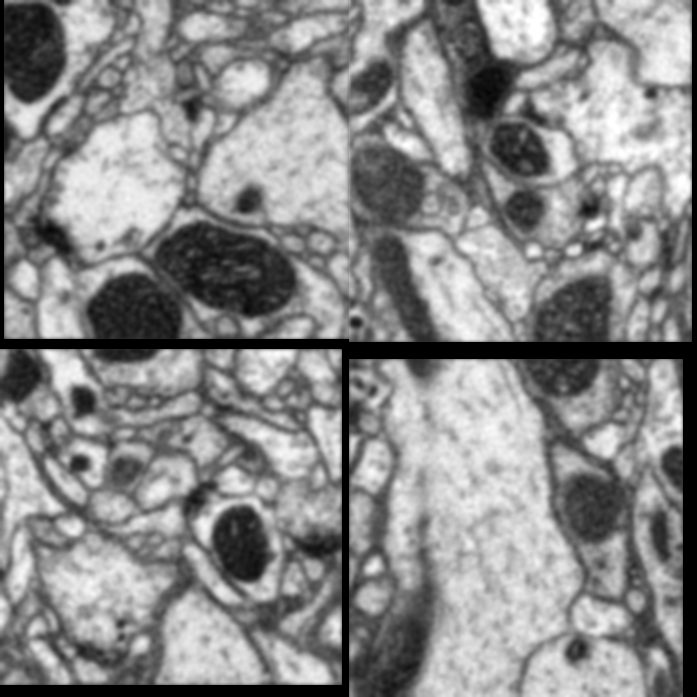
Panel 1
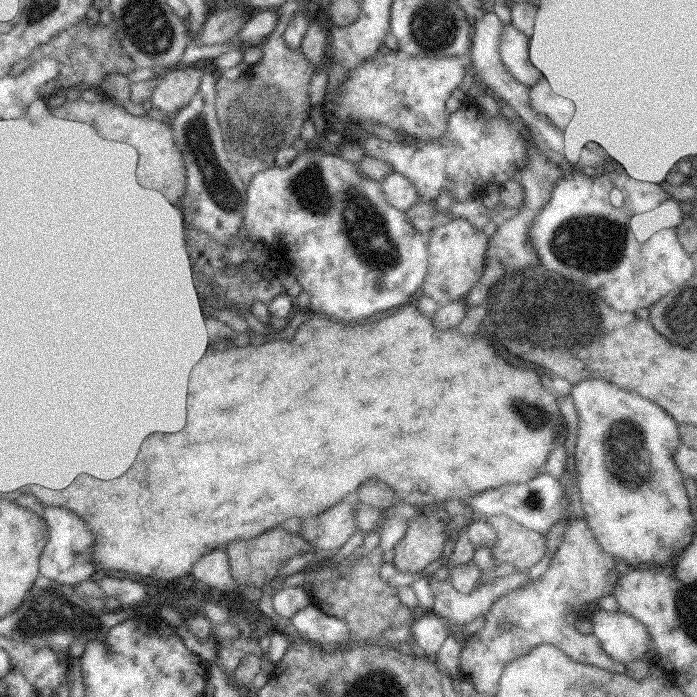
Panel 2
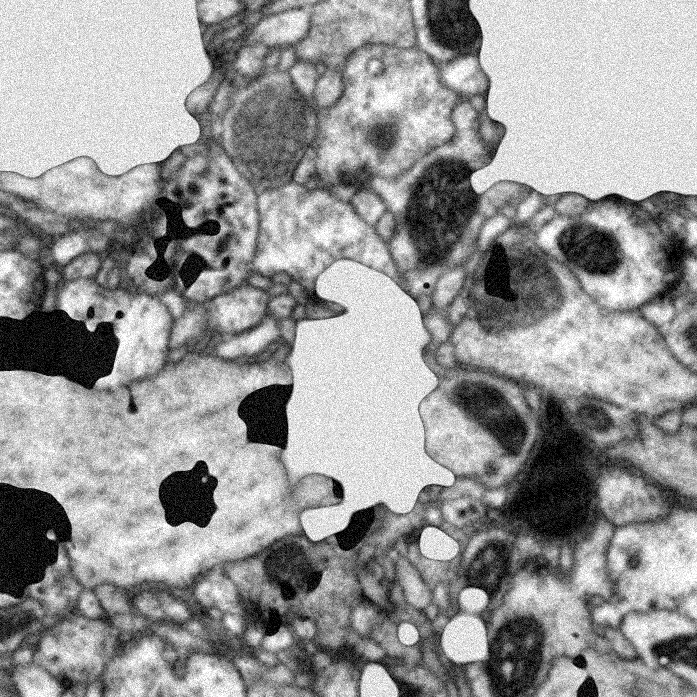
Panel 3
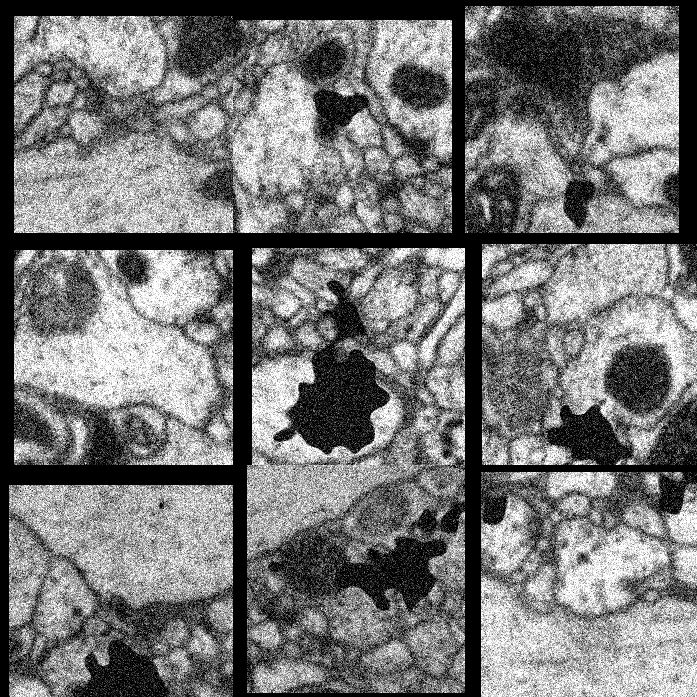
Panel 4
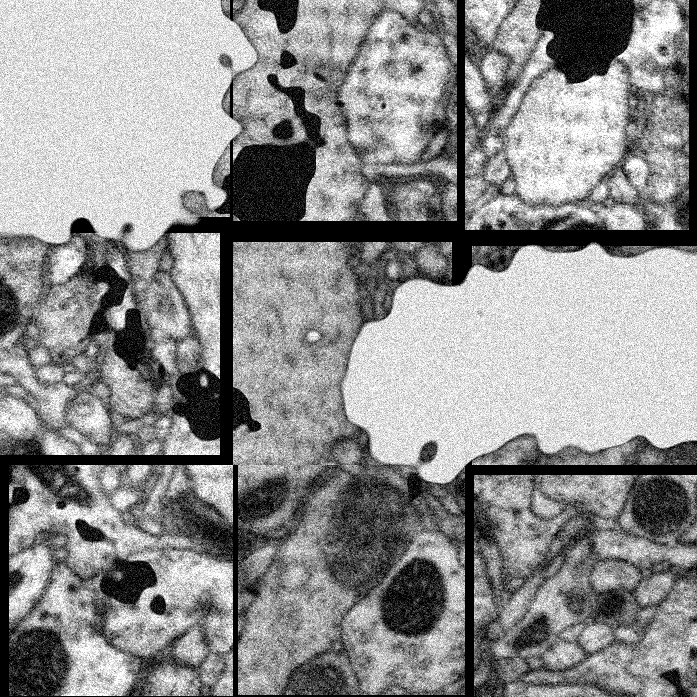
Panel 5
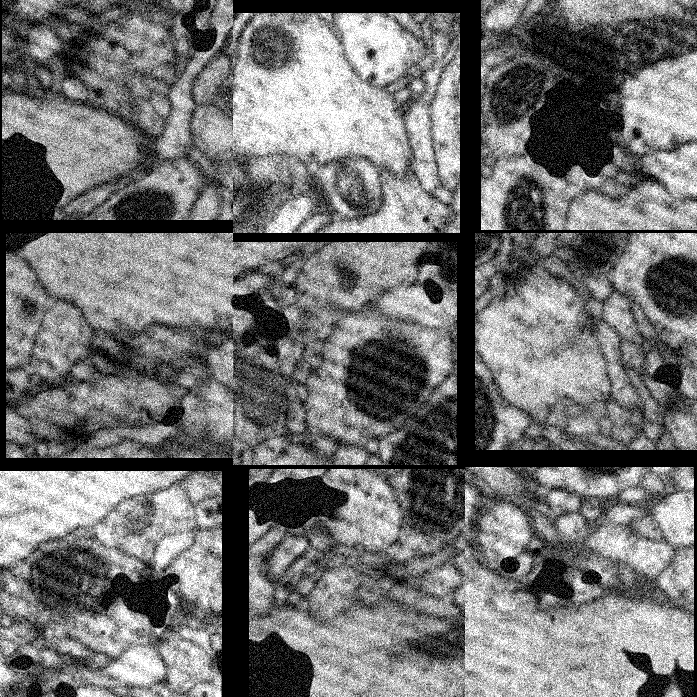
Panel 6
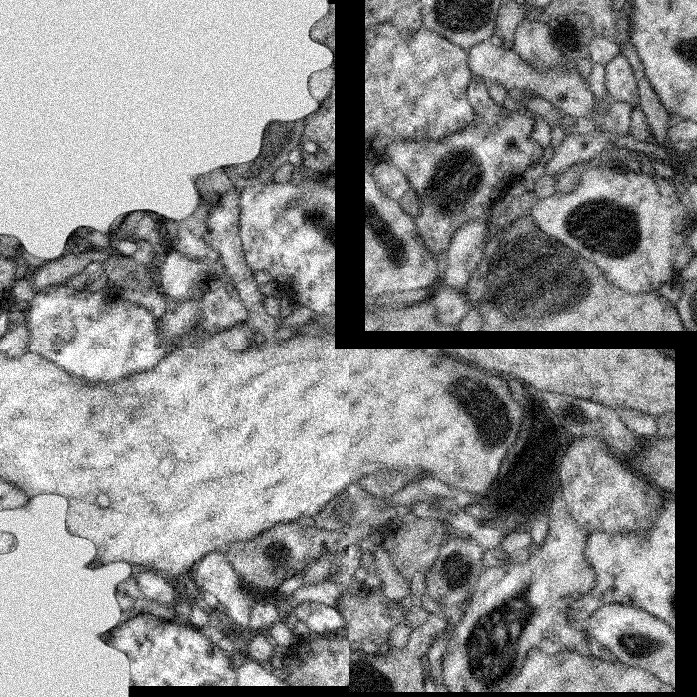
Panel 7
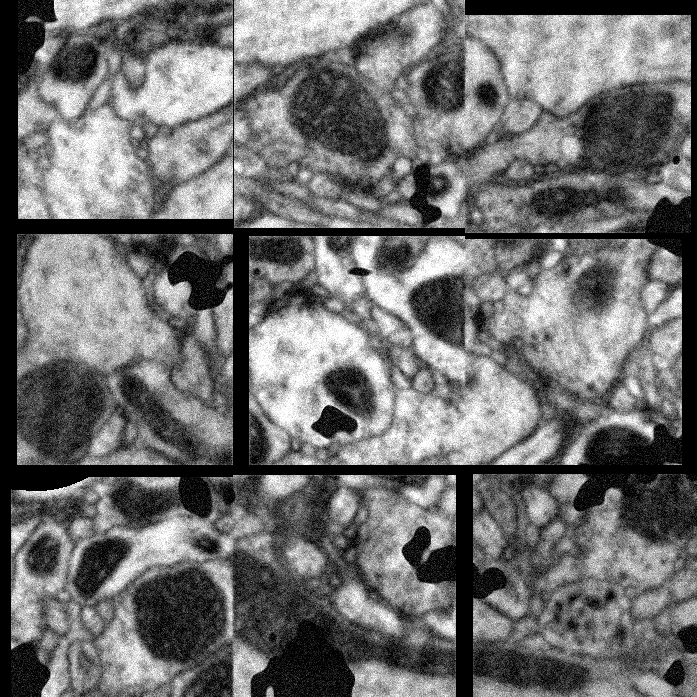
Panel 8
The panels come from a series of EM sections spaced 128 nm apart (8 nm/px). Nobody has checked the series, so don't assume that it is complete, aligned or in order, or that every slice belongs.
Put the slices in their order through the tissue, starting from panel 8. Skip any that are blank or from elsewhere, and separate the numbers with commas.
8, 1, 6, 4, 3, 7, 5, 2

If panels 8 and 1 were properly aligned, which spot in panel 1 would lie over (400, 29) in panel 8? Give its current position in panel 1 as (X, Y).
(483, 269)

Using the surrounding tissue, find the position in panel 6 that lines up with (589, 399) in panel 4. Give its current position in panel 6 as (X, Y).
(332, 398)

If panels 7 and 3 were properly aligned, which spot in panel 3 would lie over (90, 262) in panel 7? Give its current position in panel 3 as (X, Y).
(104, 259)

